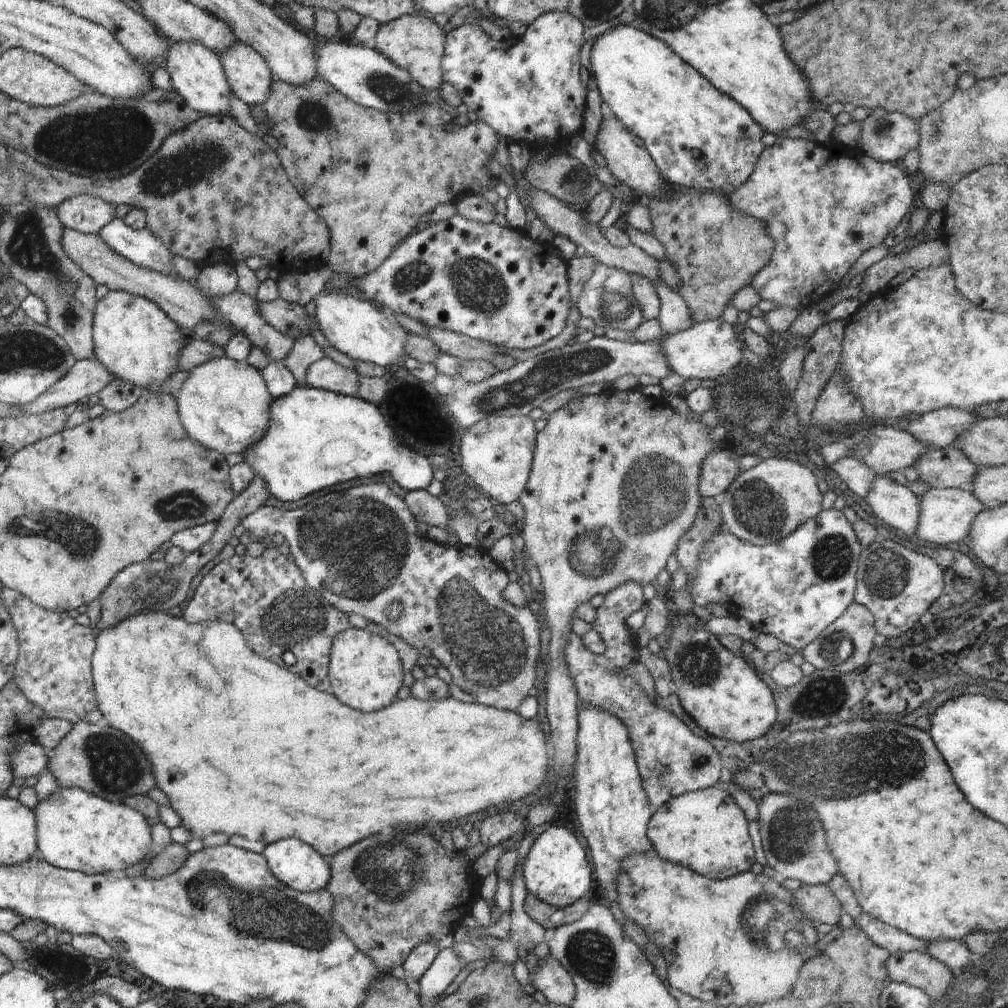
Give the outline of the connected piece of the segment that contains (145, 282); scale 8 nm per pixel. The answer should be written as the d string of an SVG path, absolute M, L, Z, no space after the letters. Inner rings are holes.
M63 226L61 245L66 254L99 285L104 285L110 291L124 291L134 296L139 296L157 304L177 325L189 336L195 324L204 321L216 321L226 325L232 334L238 332L211 306L210 300L198 292L198 288L184 280L175 279L170 275L164 276L160 273L142 268L115 250L108 247L100 235L87 235Z

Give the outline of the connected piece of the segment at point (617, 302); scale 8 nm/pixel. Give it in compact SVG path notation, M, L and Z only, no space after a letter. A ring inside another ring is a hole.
M596 260L594 271L585 284L577 299L577 308L581 316L592 318L596 326L614 328L624 332L634 332L646 321L640 305L636 302L631 289L631 274L625 270L606 266Z

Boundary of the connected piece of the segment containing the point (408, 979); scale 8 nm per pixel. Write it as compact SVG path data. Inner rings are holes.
M428 941L419 944L403 962L404 982L408 988L415 993L419 990L419 978L428 970L428 967L434 962L439 953L438 943Z

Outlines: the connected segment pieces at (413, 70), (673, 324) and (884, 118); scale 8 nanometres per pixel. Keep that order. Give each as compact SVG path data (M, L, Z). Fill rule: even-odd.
M421 11L413 15L401 16L381 25L372 40L372 48L378 49L387 59L400 68L405 68L414 80L424 88L439 90L444 84L442 57L445 47L445 34L432 16Z
M652 283L661 302L661 309L657 316L663 332L674 334L689 329L695 324L686 301L674 292L666 283Z
M877 107L872 114L862 121L862 131L860 136L862 144L858 146L864 154L874 160L890 162L894 166L902 168L902 173L908 174L909 171L904 164L903 158L910 150L918 150L921 142L919 133L919 120L912 118L901 112L892 112L882 107Z

